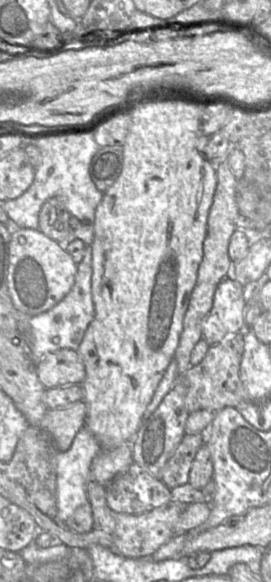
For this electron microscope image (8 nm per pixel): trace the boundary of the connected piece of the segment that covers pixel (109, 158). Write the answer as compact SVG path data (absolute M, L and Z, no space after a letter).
M105 146L93 156L89 173L97 189L104 193L119 177L122 167L122 148Z

